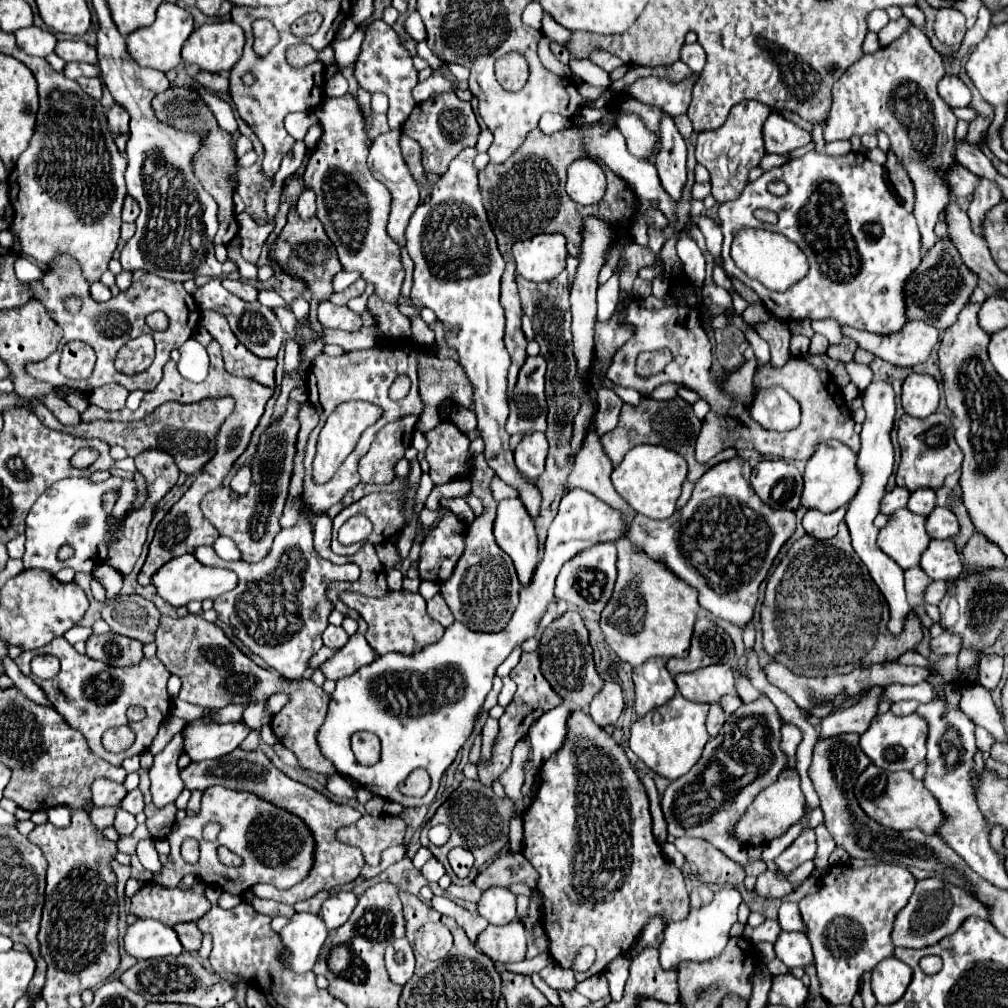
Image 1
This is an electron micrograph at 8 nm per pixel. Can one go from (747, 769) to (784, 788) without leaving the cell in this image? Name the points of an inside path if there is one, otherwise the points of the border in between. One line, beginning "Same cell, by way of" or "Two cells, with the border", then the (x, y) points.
Two cells, with the border (736, 825), (742, 819), (742, 816), (746, 814), (756, 796), (759, 796), (764, 788), (775, 784), (776, 780), (779, 780), (780, 774), (787, 769)

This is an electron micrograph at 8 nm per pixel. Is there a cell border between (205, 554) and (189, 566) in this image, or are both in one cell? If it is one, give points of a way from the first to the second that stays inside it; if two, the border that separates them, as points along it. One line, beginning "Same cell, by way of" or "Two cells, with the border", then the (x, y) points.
Two cells, with the border (193, 554), (204, 566), (225, 568), (237, 576), (237, 586), (214, 600)

